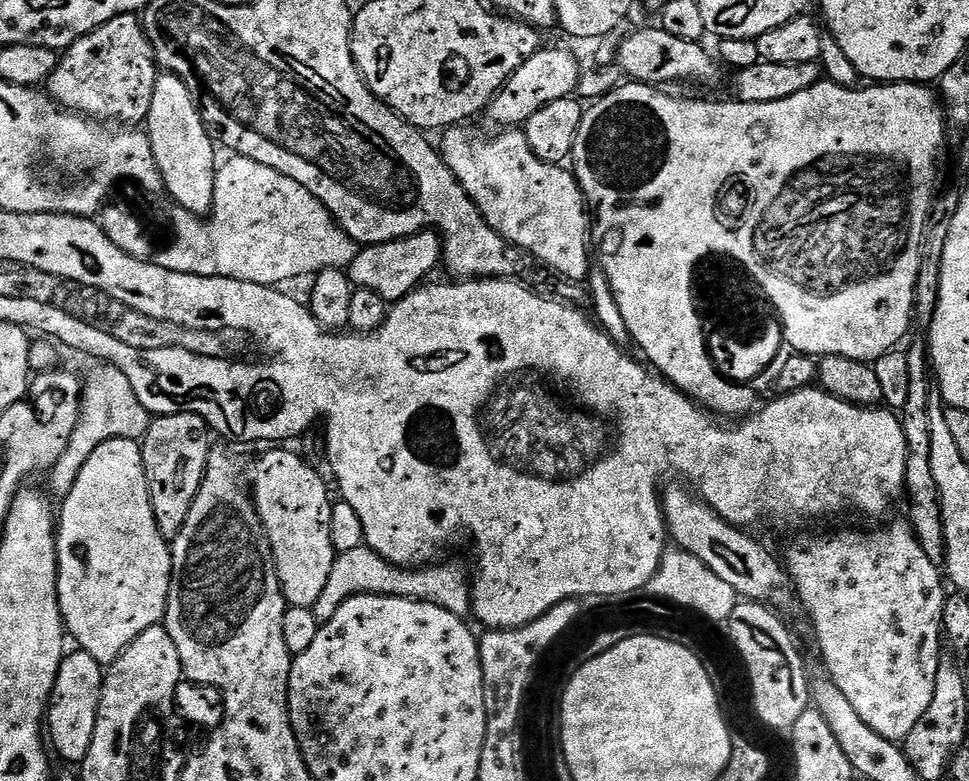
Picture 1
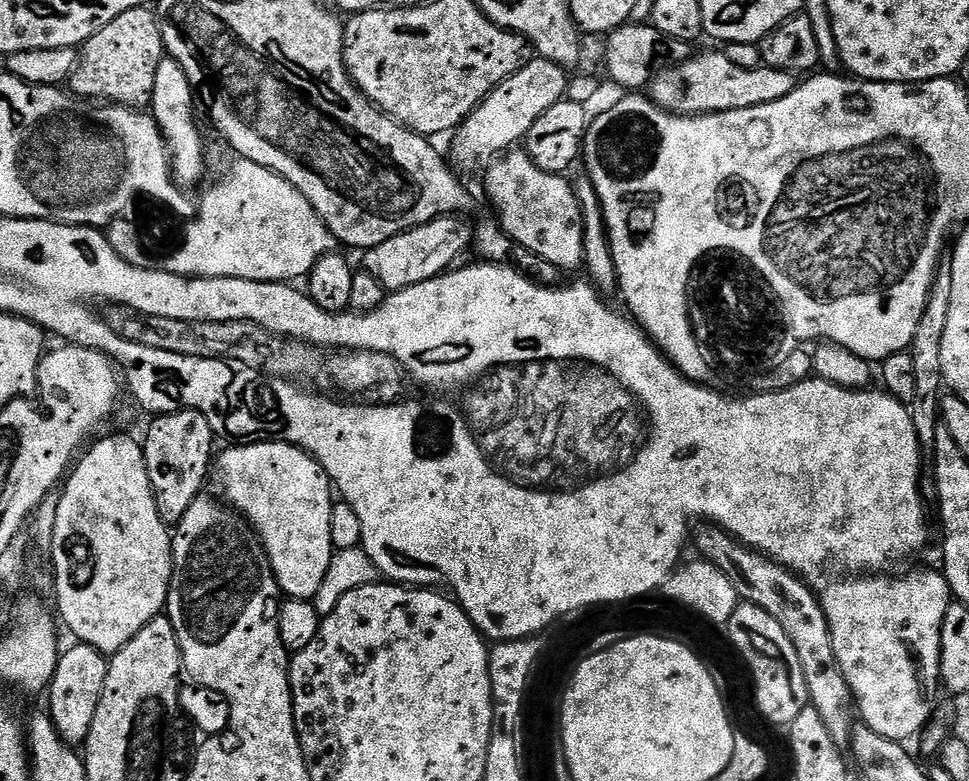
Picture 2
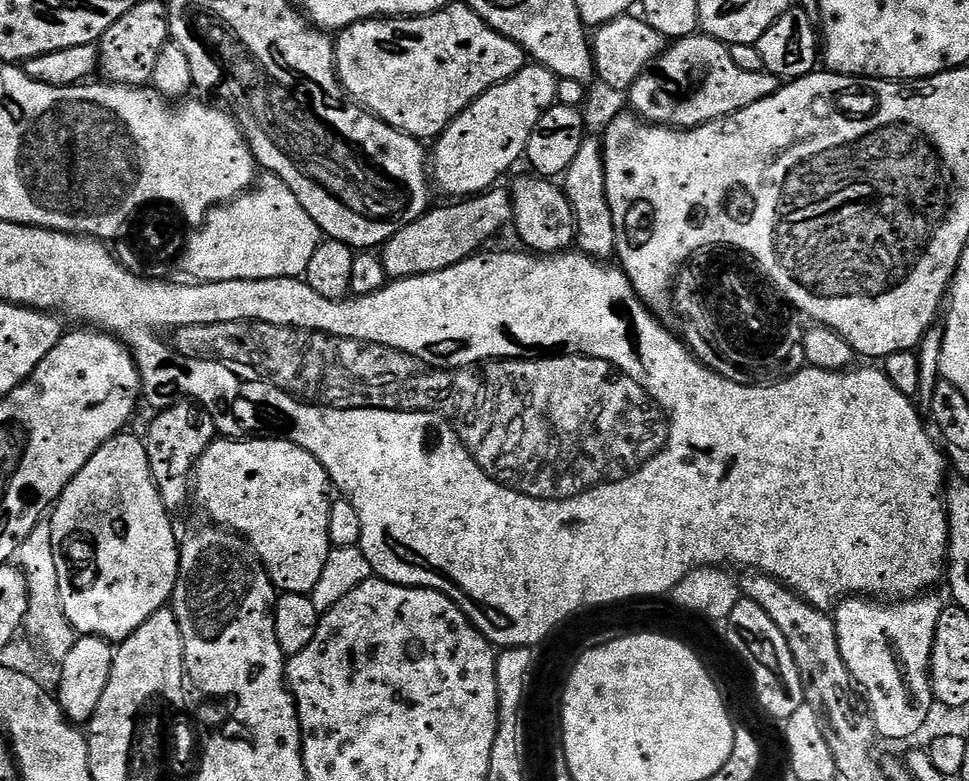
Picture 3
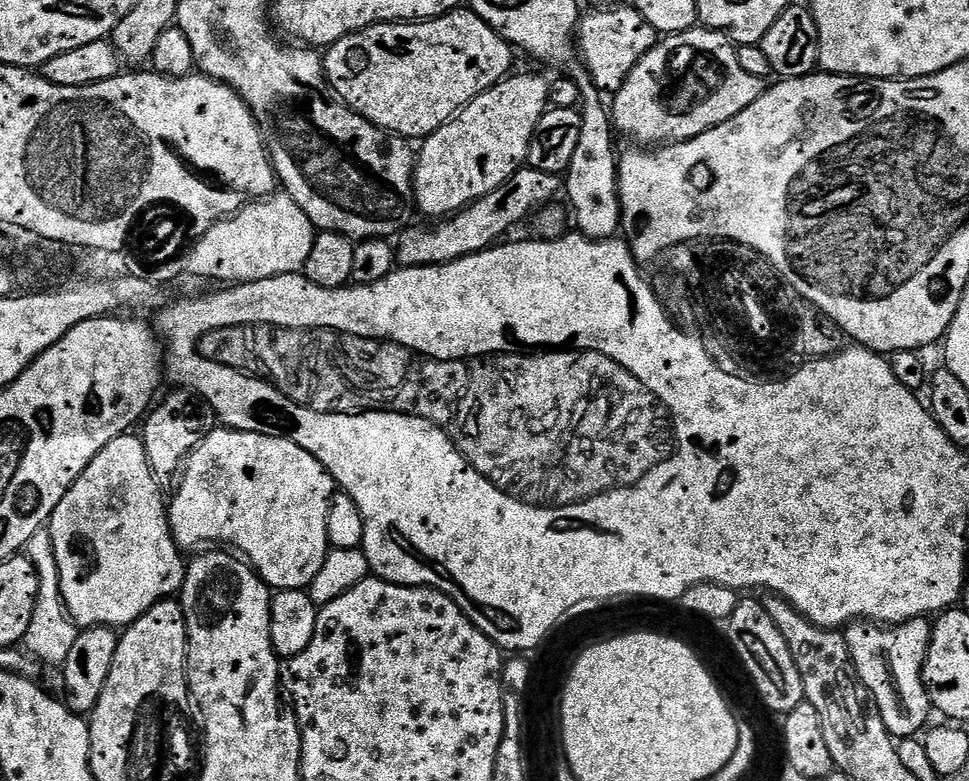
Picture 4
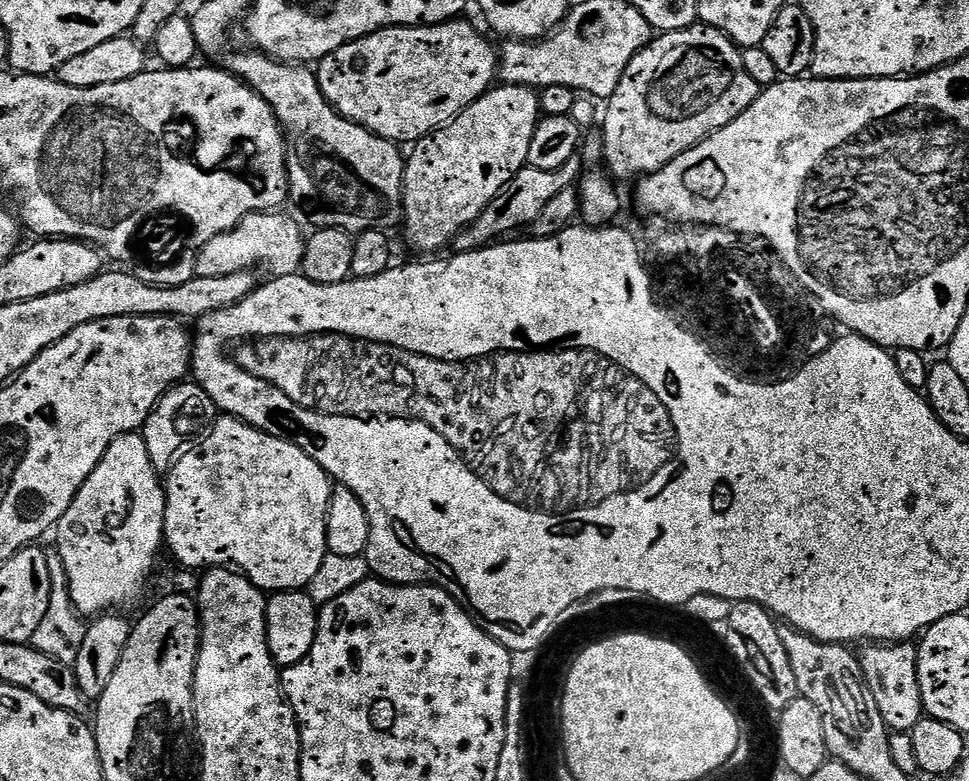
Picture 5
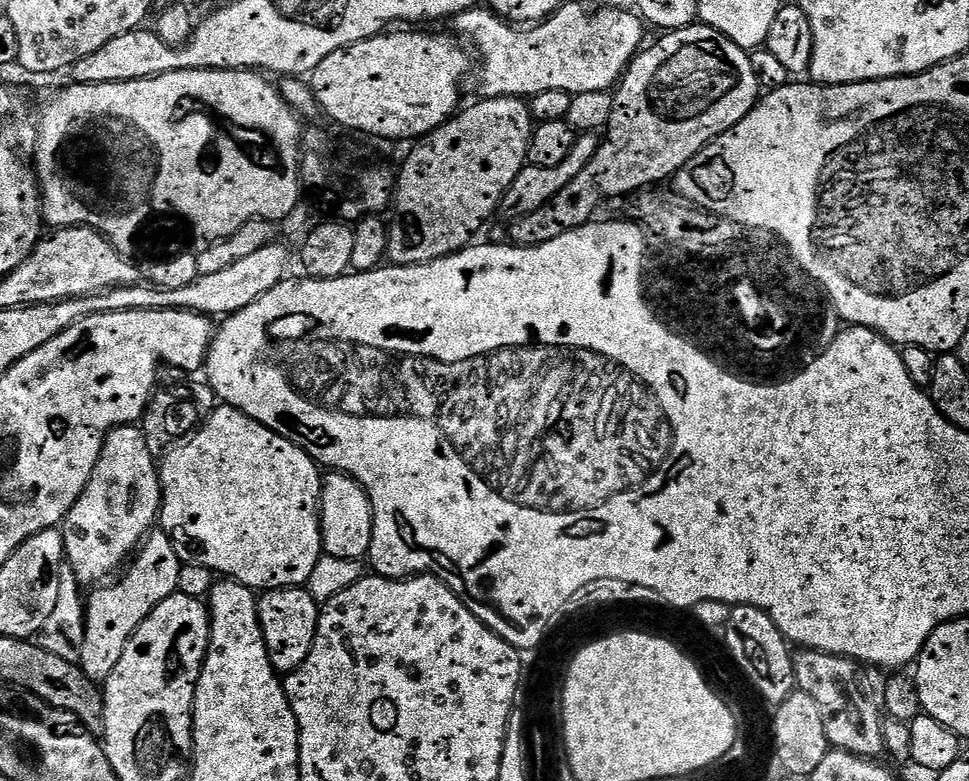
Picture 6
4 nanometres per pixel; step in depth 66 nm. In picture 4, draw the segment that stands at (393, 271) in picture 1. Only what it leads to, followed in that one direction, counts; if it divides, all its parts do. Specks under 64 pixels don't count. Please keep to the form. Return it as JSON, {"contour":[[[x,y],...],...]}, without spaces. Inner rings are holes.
{"contour":[[[527,166],[517,170],[498,190],[488,196],[475,200],[467,208],[441,219],[433,228],[409,227],[399,233],[395,241],[396,262],[402,268],[429,268],[435,264],[449,264],[467,256],[473,256],[503,241],[504,236],[515,224],[531,217],[541,208],[553,203],[562,192],[562,180],[557,174],[546,174]]]}

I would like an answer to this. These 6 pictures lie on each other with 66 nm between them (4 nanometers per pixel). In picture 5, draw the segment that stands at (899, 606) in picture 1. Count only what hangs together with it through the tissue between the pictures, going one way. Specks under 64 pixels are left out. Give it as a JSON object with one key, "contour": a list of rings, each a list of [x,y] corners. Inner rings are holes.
{"contour":[[[872,642],[865,652],[859,653],[860,665],[866,682],[878,702],[878,710],[888,723],[893,733],[911,733],[912,727],[925,715],[922,694],[918,686],[918,666],[916,665],[916,648],[911,643],[881,644]]]}

